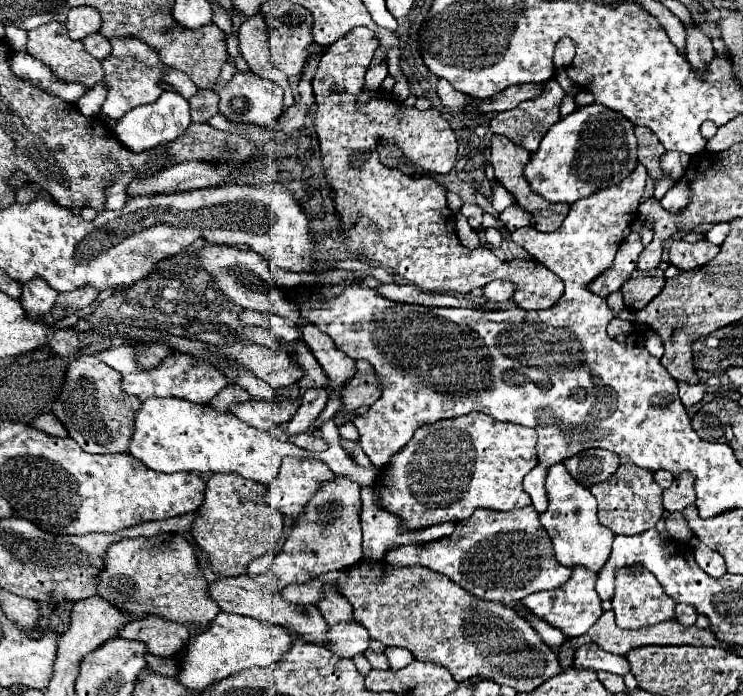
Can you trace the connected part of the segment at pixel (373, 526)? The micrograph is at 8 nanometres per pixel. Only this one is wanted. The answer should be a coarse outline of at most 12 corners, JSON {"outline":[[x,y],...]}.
{"outline":[[362,488],[362,562],[376,564],[390,546],[432,542],[454,524],[402,532],[398,516]]}

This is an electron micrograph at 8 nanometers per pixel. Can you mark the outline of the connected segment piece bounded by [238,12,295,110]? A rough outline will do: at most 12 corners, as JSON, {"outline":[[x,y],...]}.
{"outline":[[262,12],[240,26],[240,52],[250,70],[284,90],[284,110],[294,94],[288,76],[272,66]]}

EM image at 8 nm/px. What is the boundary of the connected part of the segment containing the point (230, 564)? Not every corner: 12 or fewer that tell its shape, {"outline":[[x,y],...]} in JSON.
{"outline":[[214,474],[192,536],[240,576],[284,532],[266,488]]}

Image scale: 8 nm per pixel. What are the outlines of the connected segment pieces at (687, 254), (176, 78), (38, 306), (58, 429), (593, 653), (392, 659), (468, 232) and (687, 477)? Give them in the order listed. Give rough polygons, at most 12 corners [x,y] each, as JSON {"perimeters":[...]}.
{"perimeters":[[[674,240],[672,266],[694,270],[710,262],[720,246],[708,240]],[[170,70],[164,80],[187,100],[199,90],[184,72]],[[44,280],[22,284],[22,306],[30,320],[48,316],[58,292]],[[40,414],[32,426],[50,436],[68,436],[54,414]],[[596,644],[574,650],[572,668],[590,668],[624,676],[624,656],[604,652]],[[386,648],[392,670],[408,666],[414,660],[406,648]],[[462,214],[456,216],[456,234],[462,246],[478,248],[478,232]],[[680,474],[664,490],[664,508],[680,512],[694,500],[694,476]]]}

